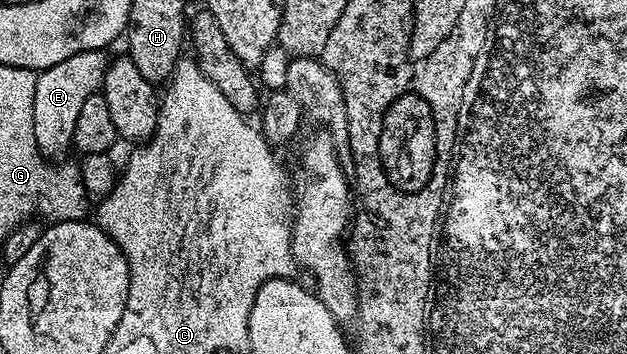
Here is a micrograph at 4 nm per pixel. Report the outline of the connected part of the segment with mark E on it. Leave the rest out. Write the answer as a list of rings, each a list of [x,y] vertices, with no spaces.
[[[105,49],[81,51],[80,54],[74,54],[39,73],[33,102],[33,129],[37,146],[44,156],[54,158],[53,156],[60,156],[71,149],[77,115],[80,114],[85,99],[101,91],[110,61],[107,54]]]

